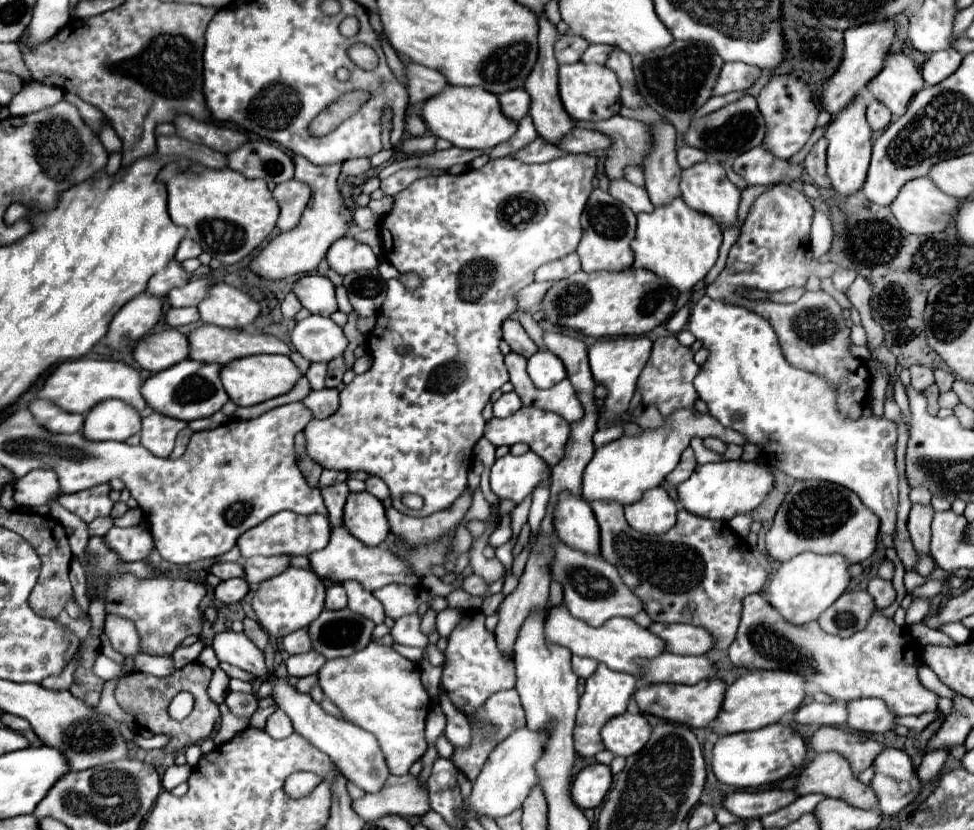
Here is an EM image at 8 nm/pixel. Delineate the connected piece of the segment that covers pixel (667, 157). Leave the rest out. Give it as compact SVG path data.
M657 123L653 131L657 131L657 151L645 159L645 189L655 207L665 207L681 197L681 167L675 159L675 129L671 123Z

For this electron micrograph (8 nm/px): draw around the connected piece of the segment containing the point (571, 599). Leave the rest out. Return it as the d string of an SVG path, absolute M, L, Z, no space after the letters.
M557 541L555 549L557 555L551 563L551 575L563 585L563 603L573 617L583 619L593 627L599 627L613 617L635 617L645 609L645 603L637 599L637 595L623 583L617 567L593 555L579 555L579 551L565 547L561 541Z

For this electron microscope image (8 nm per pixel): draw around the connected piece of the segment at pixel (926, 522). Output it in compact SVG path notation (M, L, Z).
M911 505L911 513L907 519L907 529L913 541L913 547L921 553L929 553L929 539L931 539L931 519L933 507L931 505Z

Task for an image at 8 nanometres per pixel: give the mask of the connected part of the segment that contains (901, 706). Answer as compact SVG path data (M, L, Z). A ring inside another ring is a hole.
M753 593L743 599L743 617L739 623L739 631L735 641L729 647L729 659L735 667L753 667L763 671L795 671L801 675L807 683L813 683L823 693L833 697L835 701L853 701L861 697L879 697L883 699L889 709L897 715L921 715L927 711L937 711L939 695L935 695L931 689L927 689L917 675L917 653L913 653L913 647L917 647L917 641L911 637L907 629L899 629L893 619L883 617L879 611L873 613L873 619L869 619L865 631L859 635L853 635L849 639L841 639L835 635L827 635L821 631L817 621L793 625L783 619L783 615L767 601L763 593Z

